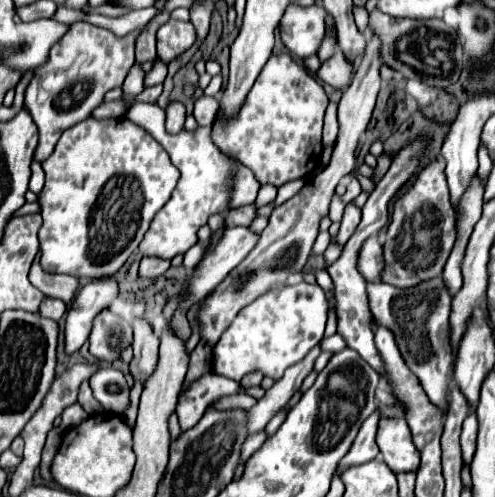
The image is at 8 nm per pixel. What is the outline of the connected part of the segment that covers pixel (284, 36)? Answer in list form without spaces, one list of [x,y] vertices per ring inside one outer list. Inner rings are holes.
[[[289,4],[279,22],[279,32],[285,48],[295,58],[307,58],[317,54],[317,48],[325,34],[325,8],[315,4]]]

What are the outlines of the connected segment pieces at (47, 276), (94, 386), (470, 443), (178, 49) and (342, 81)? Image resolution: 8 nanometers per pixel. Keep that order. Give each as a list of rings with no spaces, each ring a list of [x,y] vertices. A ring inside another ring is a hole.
[[[33,261],[29,273],[29,280],[33,282],[45,296],[61,298],[65,304],[69,304],[77,290],[79,290],[79,280],[75,276],[61,276],[45,272],[39,263]]]
[[[101,368],[91,376],[89,386],[93,390],[93,396],[99,400],[99,404],[107,412],[121,414],[129,404],[129,386],[125,376],[115,368]]]
[[[467,416],[461,430],[461,458],[463,464],[469,464],[475,454],[475,432],[477,432],[477,420],[475,416]]]
[[[169,20],[157,30],[157,58],[165,64],[185,52],[195,42],[195,26],[191,22]]]
[[[335,52],[329,60],[321,62],[321,68],[317,70],[317,78],[333,88],[343,88],[355,68],[347,68],[347,60],[343,60],[343,52]]]

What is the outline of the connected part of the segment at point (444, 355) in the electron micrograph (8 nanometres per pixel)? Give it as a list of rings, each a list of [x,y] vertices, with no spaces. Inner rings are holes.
[[[435,278],[427,284],[419,284],[419,288],[399,290],[391,288],[383,282],[367,282],[369,308],[379,320],[379,324],[391,328],[395,332],[395,340],[399,344],[401,356],[415,376],[421,380],[423,390],[429,400],[437,406],[447,404],[447,388],[453,376],[453,356],[449,344],[449,312],[451,312],[451,296],[447,296],[447,288],[443,288],[443,280]]]

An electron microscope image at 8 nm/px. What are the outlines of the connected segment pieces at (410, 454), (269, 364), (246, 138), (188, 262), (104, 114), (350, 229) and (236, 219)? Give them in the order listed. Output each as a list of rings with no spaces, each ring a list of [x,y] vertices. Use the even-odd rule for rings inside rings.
[[[381,418],[377,430],[377,446],[383,462],[395,472],[415,472],[419,468],[419,452],[411,440],[411,430],[403,418]]]
[[[299,282],[295,286],[273,288],[255,298],[239,316],[235,324],[223,332],[219,344],[213,348],[211,368],[215,374],[239,382],[251,372],[261,372],[265,378],[281,380],[285,370],[301,362],[311,348],[315,348],[325,330],[327,300],[317,284]]]
[[[289,54],[271,56],[257,76],[247,100],[231,118],[219,116],[213,124],[211,138],[229,158],[251,168],[261,184],[275,188],[309,176],[321,156],[321,128],[329,104],[321,84],[309,76],[305,66]]]
[[[195,244],[193,248],[189,248],[189,250],[183,254],[183,266],[185,266],[187,270],[193,270],[193,268],[199,264],[201,258],[203,258],[203,246],[201,246],[201,244]]]
[[[103,102],[91,112],[91,116],[93,118],[113,118],[113,116],[123,116],[125,112],[127,112],[127,106],[123,102]]]
[[[347,204],[343,220],[341,220],[341,230],[339,230],[339,234],[337,234],[335,240],[339,244],[345,244],[353,236],[355,228],[359,226],[359,222],[361,222],[361,208],[357,208],[355,204]]]
[[[249,204],[247,208],[235,208],[231,210],[227,216],[225,216],[225,224],[227,228],[233,228],[233,226],[249,226],[255,218],[255,206]]]

